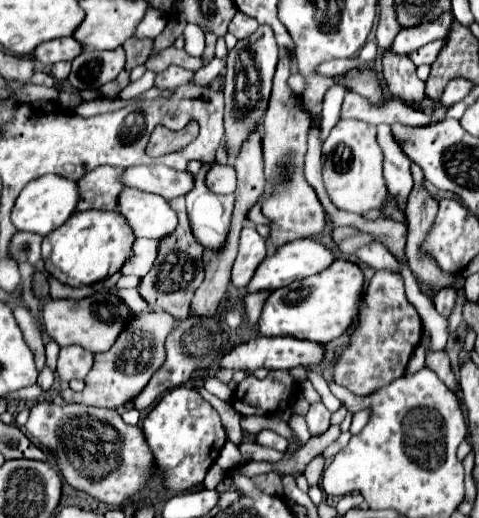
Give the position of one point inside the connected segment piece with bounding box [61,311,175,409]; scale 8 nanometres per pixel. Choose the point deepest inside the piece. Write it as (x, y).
(117, 376)

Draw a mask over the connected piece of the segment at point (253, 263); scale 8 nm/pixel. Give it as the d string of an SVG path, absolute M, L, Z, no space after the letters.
M245 225L241 231L239 253L233 265L231 283L235 287L245 287L253 279L257 265L265 259L265 239L255 231L253 225Z

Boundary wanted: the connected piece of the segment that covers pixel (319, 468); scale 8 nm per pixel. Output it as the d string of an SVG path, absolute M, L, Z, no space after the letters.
M315 457L309 465L307 465L307 469L305 469L305 477L307 477L307 483L309 483L309 487L313 487L313 485L319 485L319 479L321 479L321 473L323 473L323 467L325 467L325 459L323 457Z

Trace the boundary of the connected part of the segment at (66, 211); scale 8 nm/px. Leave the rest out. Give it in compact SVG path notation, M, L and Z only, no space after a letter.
M43 175L39 179L33 179L17 197L13 207L13 223L19 231L31 231L39 235L47 235L53 229L61 227L75 211L79 201L79 187L73 183L73 179L57 177L57 175Z

